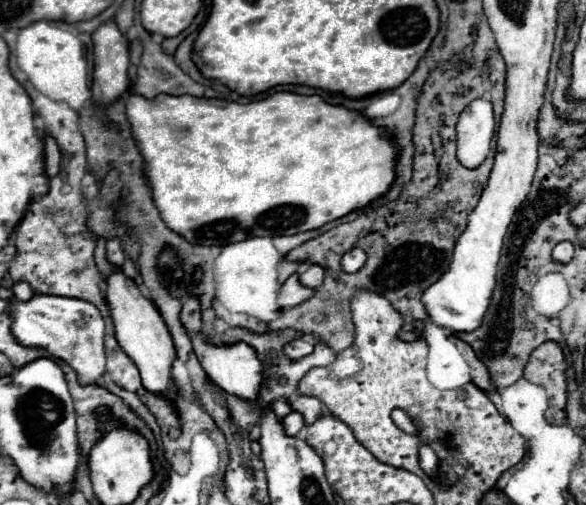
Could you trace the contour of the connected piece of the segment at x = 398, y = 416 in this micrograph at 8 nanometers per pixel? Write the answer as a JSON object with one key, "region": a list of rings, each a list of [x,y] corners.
{"region":[[[395,409],[393,411],[393,421],[395,421],[395,425],[399,427],[399,429],[403,429],[403,431],[407,431],[407,433],[415,433],[417,431],[417,423],[413,423],[413,419],[409,417],[409,415],[405,415],[401,409]]]}

